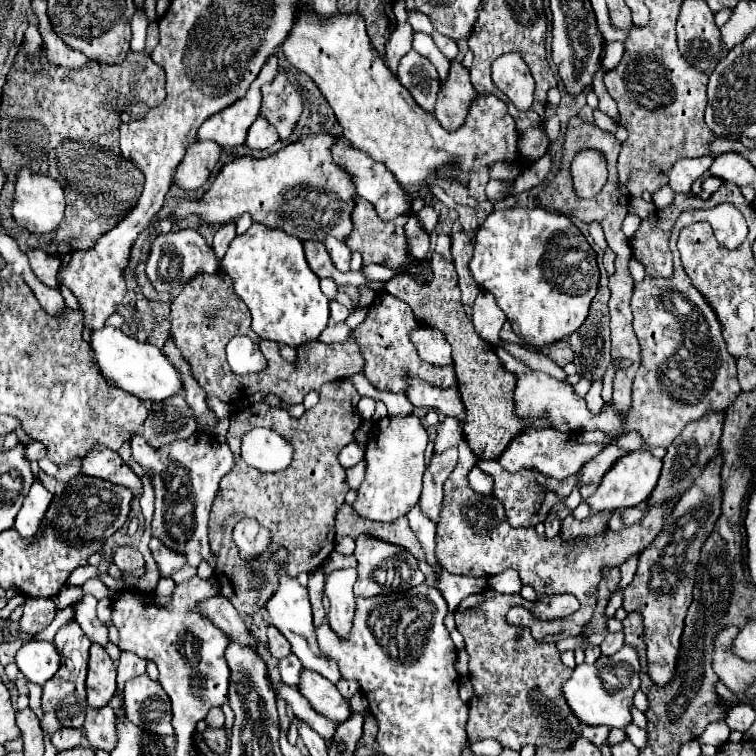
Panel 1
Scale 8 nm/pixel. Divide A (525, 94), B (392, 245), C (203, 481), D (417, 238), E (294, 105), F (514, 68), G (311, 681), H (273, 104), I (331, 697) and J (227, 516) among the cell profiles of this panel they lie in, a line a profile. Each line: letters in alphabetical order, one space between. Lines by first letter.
A F
B
C
D
E H
G I
J

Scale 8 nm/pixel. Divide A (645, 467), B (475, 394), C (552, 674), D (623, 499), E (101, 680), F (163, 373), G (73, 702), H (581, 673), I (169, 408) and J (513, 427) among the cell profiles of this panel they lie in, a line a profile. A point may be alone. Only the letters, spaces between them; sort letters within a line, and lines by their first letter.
A D
B J
C
E
F
G
H
I

